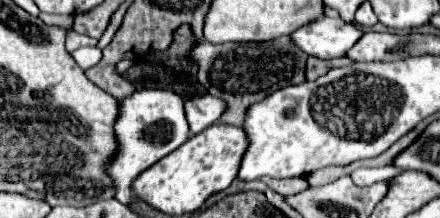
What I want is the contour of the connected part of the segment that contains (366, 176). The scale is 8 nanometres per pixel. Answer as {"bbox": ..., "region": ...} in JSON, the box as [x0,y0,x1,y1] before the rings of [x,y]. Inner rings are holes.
{"bbox":[351,166,403,186],"region":[[[385,166],[385,168],[359,168],[355,172],[351,172],[351,178],[357,186],[371,186],[379,180],[391,180],[395,178],[395,174],[403,172],[401,168],[395,166]]]}

